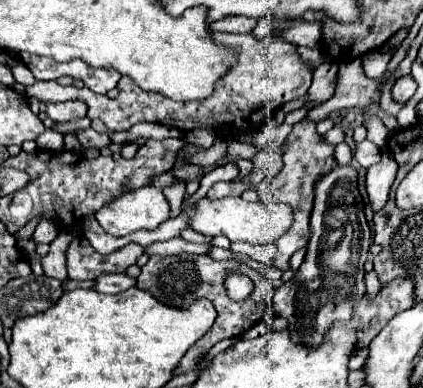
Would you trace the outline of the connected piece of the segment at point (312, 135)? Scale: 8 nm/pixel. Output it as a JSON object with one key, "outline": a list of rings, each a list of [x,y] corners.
{"outline":[[[303,120],[299,124],[293,126],[293,132],[289,134],[287,142],[285,142],[287,150],[283,154],[283,168],[281,172],[269,182],[269,194],[261,196],[261,200],[267,204],[267,200],[271,200],[269,196],[273,194],[273,204],[275,202],[285,202],[291,204],[293,208],[293,216],[295,222],[293,226],[283,234],[283,238],[279,238],[275,242],[277,246],[277,254],[271,262],[271,266],[279,268],[279,270],[287,270],[289,268],[289,258],[307,246],[309,240],[309,214],[313,208],[313,184],[317,182],[317,178],[325,172],[329,172],[335,166],[335,158],[333,158],[333,146],[325,144],[323,138],[315,132],[315,122]]]}

